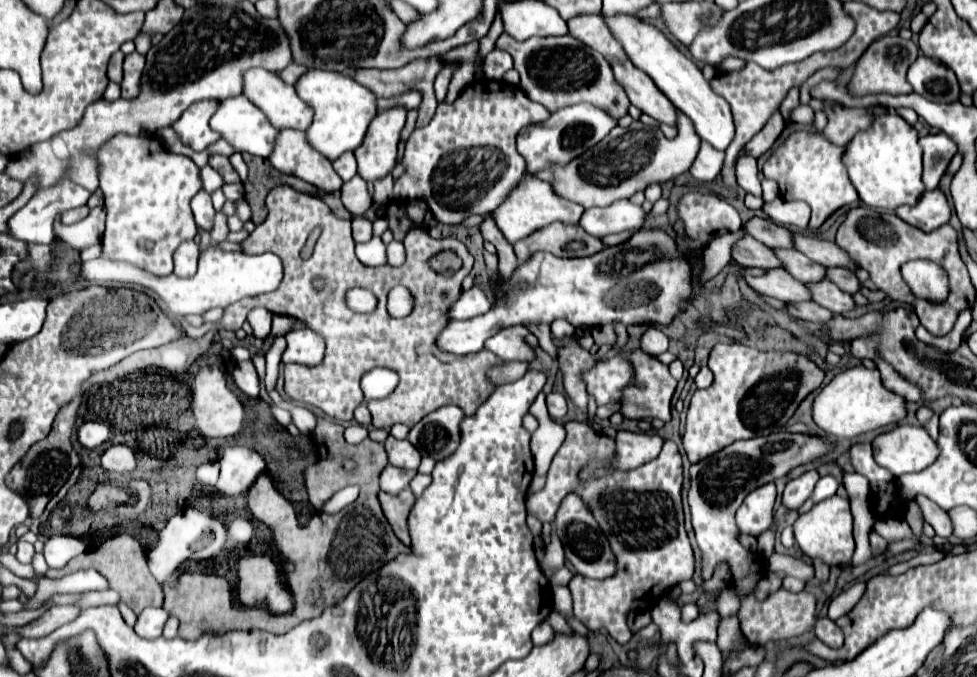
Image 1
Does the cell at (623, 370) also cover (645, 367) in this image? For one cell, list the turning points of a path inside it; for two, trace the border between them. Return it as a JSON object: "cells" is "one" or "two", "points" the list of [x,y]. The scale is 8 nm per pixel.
{"cells":"two","points":[[620,405],[623,391],[628,386],[642,387],[641,383],[635,381],[635,366],[633,362],[630,362],[623,355]]}

